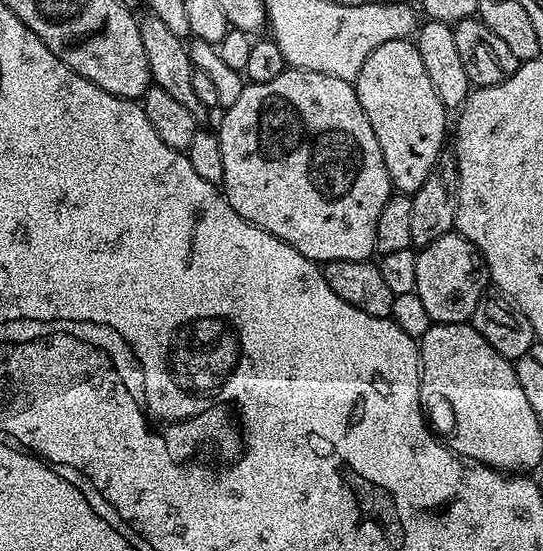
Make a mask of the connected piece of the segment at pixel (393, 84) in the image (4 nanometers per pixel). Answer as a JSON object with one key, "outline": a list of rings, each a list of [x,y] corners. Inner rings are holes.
{"outline":[[[411,39],[383,42],[366,62],[362,62],[354,87],[374,130],[374,138],[378,138],[393,189],[400,194],[416,192],[445,149],[446,109],[438,94],[434,94],[434,86],[430,86],[430,77],[426,74],[426,66],[422,66],[415,43]]]}

